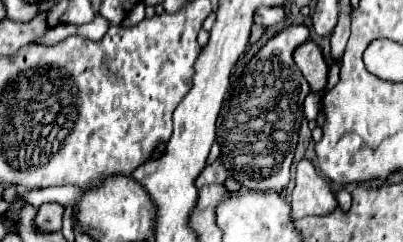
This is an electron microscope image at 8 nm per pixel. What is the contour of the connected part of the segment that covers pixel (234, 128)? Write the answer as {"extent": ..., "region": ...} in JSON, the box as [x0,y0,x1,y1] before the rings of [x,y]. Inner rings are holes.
{"extent":[217,26,309,192],"region":[[[289,26],[277,36],[273,36],[245,66],[239,84],[235,86],[235,92],[231,98],[223,104],[221,114],[219,114],[219,124],[217,124],[217,142],[221,144],[221,160],[229,172],[241,186],[249,190],[275,190],[281,192],[287,182],[289,182],[289,168],[293,160],[293,152],[297,146],[297,136],[299,136],[299,126],[303,120],[303,100],[309,94],[307,80],[303,74],[297,70],[293,62],[293,52],[297,46],[309,40],[309,30],[307,26]],[[257,134],[263,134],[265,140],[257,140]]]}

